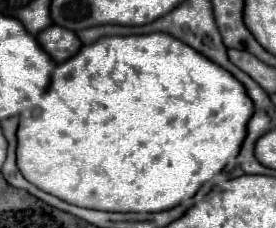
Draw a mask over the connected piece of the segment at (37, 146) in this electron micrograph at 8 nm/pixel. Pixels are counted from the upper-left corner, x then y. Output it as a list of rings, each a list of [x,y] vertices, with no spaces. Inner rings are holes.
[[[148,34],[148,36],[104,36],[94,44],[82,46],[80,52],[54,66],[54,74],[50,74],[50,86],[42,94],[38,106],[30,110],[28,103],[18,104],[28,106],[22,112],[20,128],[18,128],[18,168],[22,170],[28,182],[34,182],[44,192],[50,192],[70,204],[78,204],[82,208],[106,210],[106,212],[162,212],[178,206],[182,200],[192,198],[212,176],[216,176],[230,158],[238,156],[242,146],[242,138],[246,138],[246,122],[252,118],[254,102],[246,98],[244,86],[232,78],[228,70],[222,66],[214,66],[210,58],[202,58],[196,50],[190,50],[178,38],[170,38],[170,34]]]

